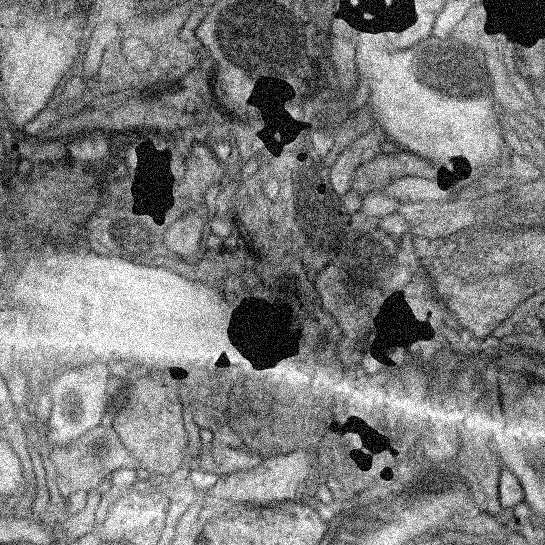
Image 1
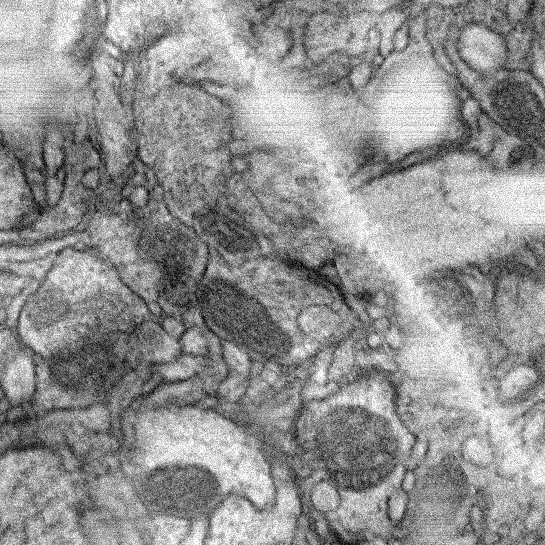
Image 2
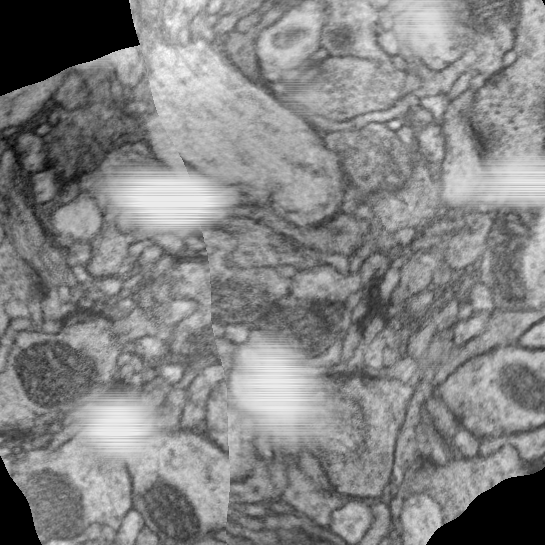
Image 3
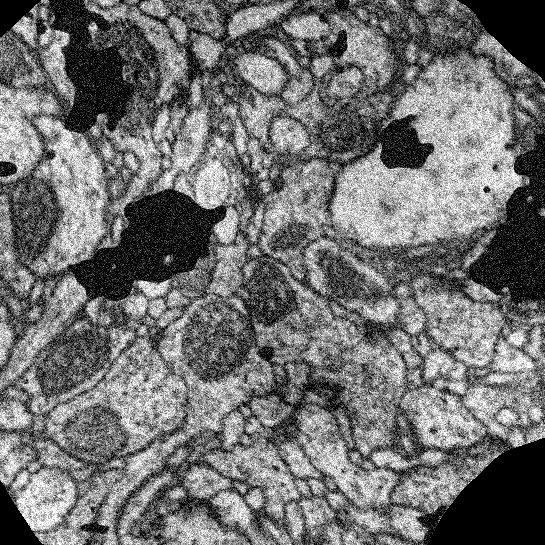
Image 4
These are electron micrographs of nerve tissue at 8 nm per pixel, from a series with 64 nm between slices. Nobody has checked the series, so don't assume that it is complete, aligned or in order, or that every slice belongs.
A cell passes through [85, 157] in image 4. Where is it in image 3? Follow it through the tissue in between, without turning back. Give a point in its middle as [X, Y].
[181, 486]

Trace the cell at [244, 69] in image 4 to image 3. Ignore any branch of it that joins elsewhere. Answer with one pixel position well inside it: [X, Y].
[80, 218]

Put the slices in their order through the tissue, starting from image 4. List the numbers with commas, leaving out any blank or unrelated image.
4, 2, 1, 3

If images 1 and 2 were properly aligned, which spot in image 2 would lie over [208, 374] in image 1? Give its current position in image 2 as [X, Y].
[262, 142]

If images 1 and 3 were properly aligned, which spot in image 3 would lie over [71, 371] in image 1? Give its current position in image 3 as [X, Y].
[256, 53]

